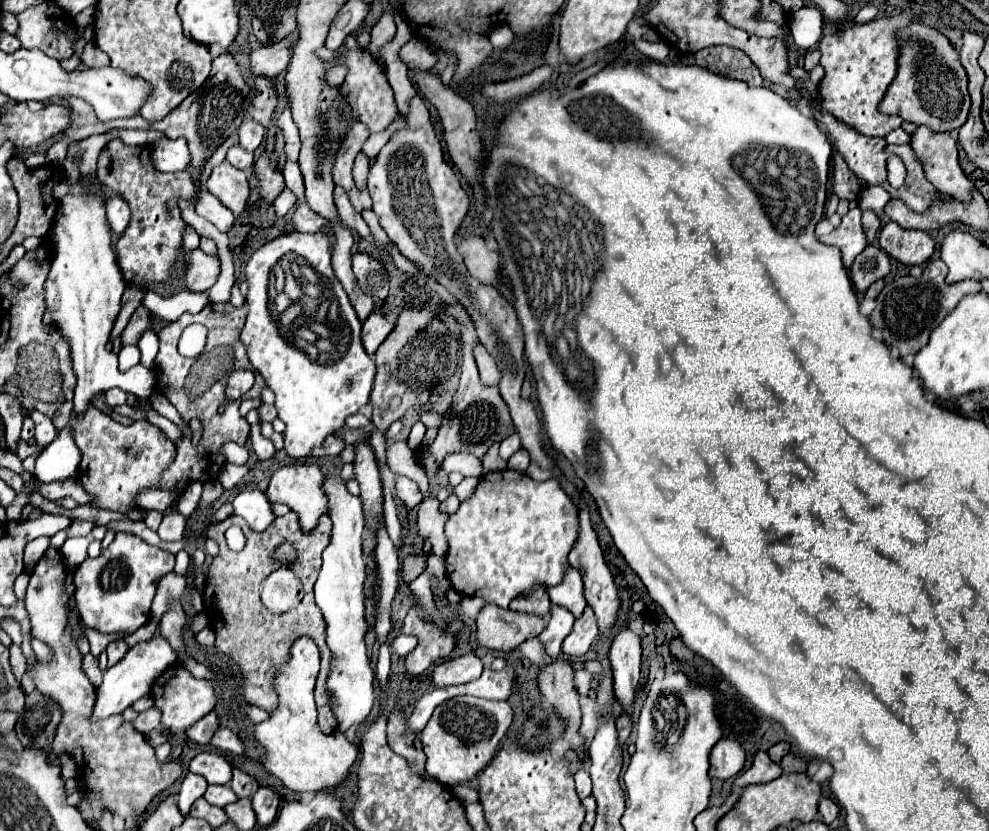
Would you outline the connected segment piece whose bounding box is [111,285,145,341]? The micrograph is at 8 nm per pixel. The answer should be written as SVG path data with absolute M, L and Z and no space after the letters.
M131 285L131 287L125 289L125 293L123 293L123 307L121 307L121 311L119 311L119 317L115 319L115 325L113 325L113 331L111 331L111 341L117 339L117 337L121 337L121 333L123 333L123 329L125 329L131 313L133 313L133 311L139 307L139 303L143 301L143 295L145 295L145 289L137 287L137 285Z

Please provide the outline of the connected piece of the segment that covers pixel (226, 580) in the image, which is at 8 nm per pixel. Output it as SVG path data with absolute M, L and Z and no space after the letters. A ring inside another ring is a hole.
M293 511L289 515L277 517L275 523L269 529L265 529L263 533L251 531L247 527L247 523L235 515L227 517L221 523L207 525L203 531L205 539L215 539L219 543L219 555L213 559L213 563L209 567L209 577L207 577L203 593L205 613L209 617L209 625L217 633L217 641L215 641L217 649L221 653L229 655L241 667L243 683L245 683L243 697L251 705L257 705L269 713L275 711L275 705L277 705L277 693L273 687L275 673L279 671L279 665L283 665L287 661L293 641L307 635L317 643L317 647L321 651L321 671L319 671L319 679L317 679L317 687L315 687L315 701L317 701L317 711L319 711L319 727L323 733L333 733L337 729L337 719L331 713L329 693L327 693L327 677L331 671L331 651L327 649L327 641L325 641L323 613L313 599L313 585L315 585L319 569L321 569L321 553L329 543L329 535L331 535L331 519L329 517L321 517L319 525L311 533L303 533L299 529L299 517L295 517ZM231 525L239 525L245 533L247 543L245 543L243 551L227 549L225 531ZM278 548L289 554L290 563L285 569L291 569L301 581L301 591L299 591L301 600L295 609L291 609L291 613L283 613L283 615L269 613L269 609L259 599L261 583L275 569L281 569L281 563L273 561L273 551Z

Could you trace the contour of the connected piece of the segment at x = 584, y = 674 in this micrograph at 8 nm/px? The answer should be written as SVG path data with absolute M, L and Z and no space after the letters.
M585 669L575 671L575 685L577 685L577 691L579 691L581 695L589 695L591 683L593 683L593 675L591 675L589 671L585 671Z

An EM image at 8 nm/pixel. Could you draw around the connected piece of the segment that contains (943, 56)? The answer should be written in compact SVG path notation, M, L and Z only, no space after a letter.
M913 23L903 29L901 39L903 47L899 57L899 73L889 85L879 111L885 115L897 115L915 125L927 125L939 133L959 129L963 121L967 121L971 107L967 91L969 79L959 63L959 53L951 47L945 35L921 23Z

